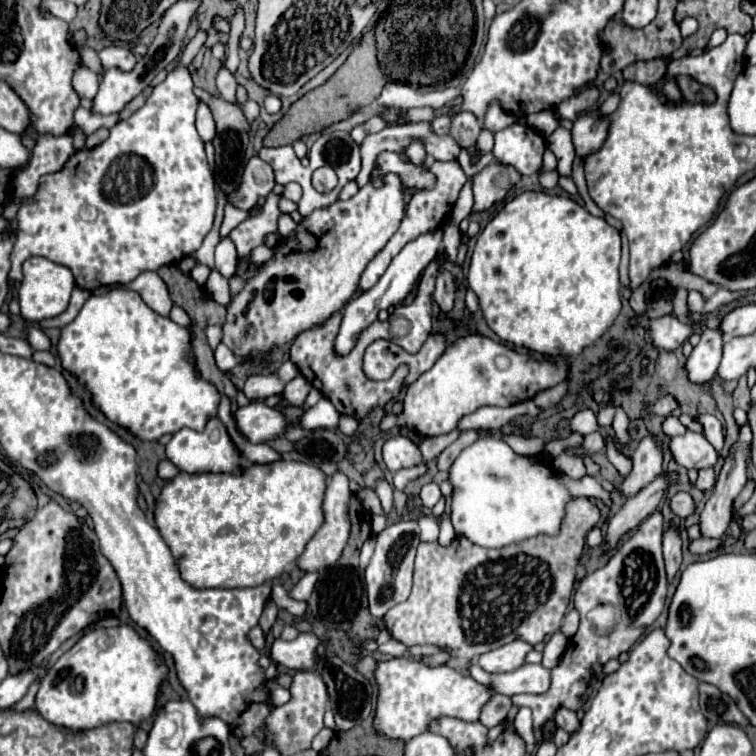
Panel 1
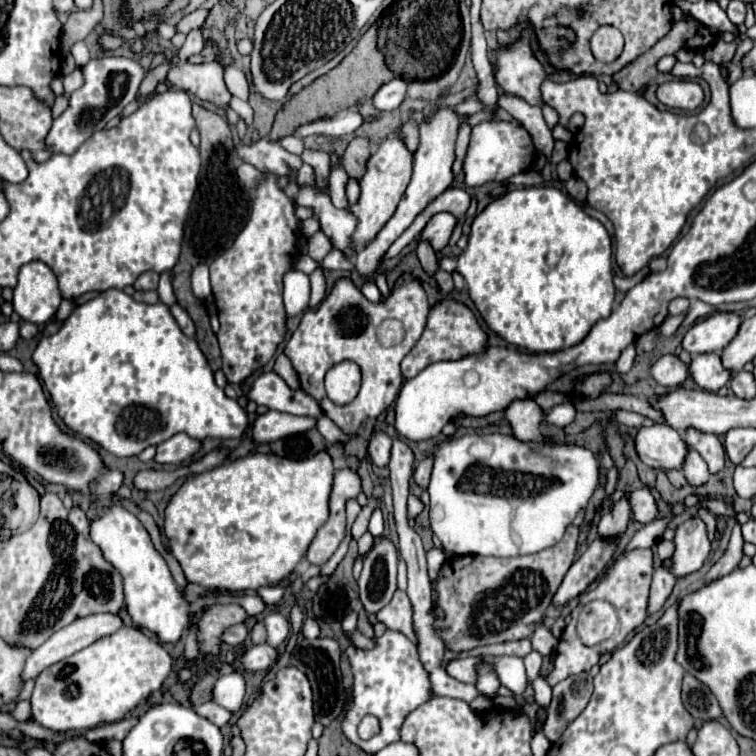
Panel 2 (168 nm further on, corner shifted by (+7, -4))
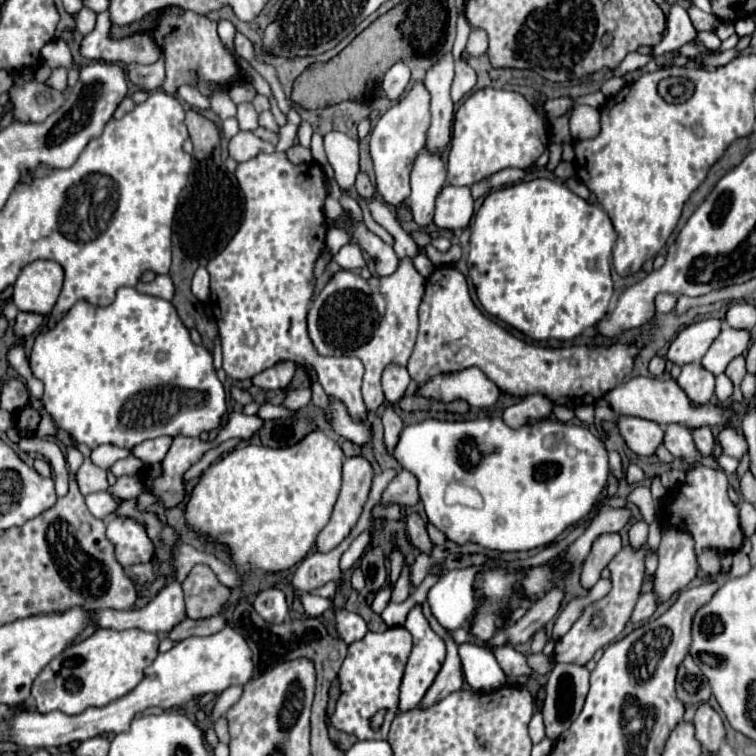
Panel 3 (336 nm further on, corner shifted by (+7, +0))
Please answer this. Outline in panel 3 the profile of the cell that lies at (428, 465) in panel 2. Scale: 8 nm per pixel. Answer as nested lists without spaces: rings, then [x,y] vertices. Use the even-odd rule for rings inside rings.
[[[403,470],[401,474],[397,472],[397,476],[389,482],[389,486],[383,490],[381,494],[381,506],[387,508],[387,506],[393,506],[393,504],[399,504],[401,508],[407,508],[407,506],[415,506],[419,502],[419,492],[417,492],[417,478]]]

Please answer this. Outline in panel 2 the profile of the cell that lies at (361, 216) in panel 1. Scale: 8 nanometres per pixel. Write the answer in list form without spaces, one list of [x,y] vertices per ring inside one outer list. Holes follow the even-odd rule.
[[[391,136],[385,138],[379,146],[379,150],[375,154],[371,154],[369,162],[367,162],[367,172],[361,178],[361,196],[355,204],[347,206],[347,210],[357,218],[357,230],[353,232],[353,244],[355,250],[365,248],[381,230],[381,226],[385,226],[385,222],[389,222],[389,218],[393,216],[399,200],[405,194],[405,188],[411,180],[411,166],[413,166],[413,154],[407,150],[407,146],[401,142],[401,138]]]

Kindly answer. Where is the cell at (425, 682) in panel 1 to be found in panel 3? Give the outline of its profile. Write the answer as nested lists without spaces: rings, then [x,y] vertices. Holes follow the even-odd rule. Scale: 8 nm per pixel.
[[[389,628],[381,634],[367,632],[361,640],[353,642],[347,650],[347,656],[343,660],[343,666],[339,670],[339,684],[341,684],[341,696],[337,700],[333,716],[327,720],[333,728],[353,734],[359,740],[387,740],[389,724],[395,718],[397,698],[399,698],[399,684],[403,678],[403,670],[407,664],[411,652],[411,634],[403,628]],[[385,710],[385,720],[381,728],[375,732],[371,730],[371,718],[375,712]]]

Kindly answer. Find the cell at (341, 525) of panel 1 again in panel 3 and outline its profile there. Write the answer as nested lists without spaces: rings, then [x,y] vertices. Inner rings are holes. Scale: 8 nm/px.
[[[353,456],[343,462],[343,486],[333,516],[317,538],[319,552],[333,550],[343,538],[349,536],[351,528],[357,524],[363,506],[369,498],[371,480],[373,480],[373,466],[363,456]]]

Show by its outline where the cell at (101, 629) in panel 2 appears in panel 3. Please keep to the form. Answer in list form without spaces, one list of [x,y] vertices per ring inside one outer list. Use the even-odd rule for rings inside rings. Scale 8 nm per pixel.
[[[179,582],[165,584],[153,600],[149,600],[139,610],[99,610],[97,612],[97,624],[101,628],[115,628],[115,630],[127,630],[127,628],[139,628],[153,634],[163,634],[177,626],[185,618],[185,602]]]

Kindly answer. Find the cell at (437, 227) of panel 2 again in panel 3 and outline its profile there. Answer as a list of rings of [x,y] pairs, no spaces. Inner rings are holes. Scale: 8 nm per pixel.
[[[447,184],[437,198],[435,226],[445,230],[459,230],[469,224],[471,216],[473,216],[471,188],[467,186],[457,188]]]

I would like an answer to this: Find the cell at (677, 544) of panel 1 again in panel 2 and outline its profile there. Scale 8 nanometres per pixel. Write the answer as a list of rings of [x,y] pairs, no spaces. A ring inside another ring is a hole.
[[[663,566],[661,568],[655,568],[653,572],[653,584],[651,584],[651,594],[649,594],[649,614],[657,612],[667,596],[671,594],[673,586],[675,586],[675,574],[671,570],[665,570]]]

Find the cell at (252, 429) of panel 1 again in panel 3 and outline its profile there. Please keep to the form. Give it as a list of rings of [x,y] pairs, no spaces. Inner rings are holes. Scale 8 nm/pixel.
[[[121,286],[117,290],[117,296],[113,300],[113,304],[105,306],[105,308],[95,308],[87,302],[77,302],[61,320],[59,324],[49,330],[49,332],[43,332],[35,338],[35,346],[31,350],[31,356],[29,356],[29,362],[31,362],[31,370],[33,370],[33,376],[39,378],[45,386],[45,394],[43,394],[43,406],[45,410],[51,414],[53,422],[65,430],[75,442],[79,444],[85,444],[89,448],[97,448],[99,444],[113,444],[113,446],[119,446],[119,448],[133,448],[137,444],[141,444],[143,440],[149,440],[149,438],[157,438],[157,436],[199,436],[201,432],[209,432],[213,428],[219,428],[223,424],[223,416],[227,412],[227,404],[225,404],[225,392],[223,392],[223,384],[219,382],[217,374],[215,374],[215,368],[213,368],[213,358],[211,358],[211,352],[203,346],[195,346],[189,338],[189,330],[183,326],[175,306],[169,302],[169,300],[163,300],[163,298],[155,298],[155,296],[147,296],[147,294],[141,294],[137,292],[135,288],[127,288],[127,286]]]

